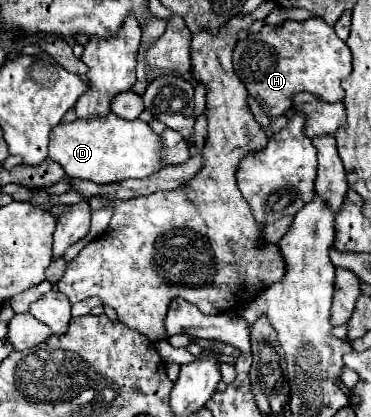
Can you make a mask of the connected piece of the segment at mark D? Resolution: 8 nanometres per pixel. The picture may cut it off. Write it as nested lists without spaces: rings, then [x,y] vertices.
[[[108,114],[108,118],[76,118],[74,122],[66,124],[60,122],[52,128],[50,134],[50,146],[48,146],[48,158],[58,162],[68,178],[80,178],[80,180],[92,180],[96,184],[108,184],[118,182],[126,178],[146,178],[148,174],[154,174],[156,170],[162,170],[162,142],[160,136],[152,132],[152,128],[142,120],[124,120],[116,118],[114,114]]]

